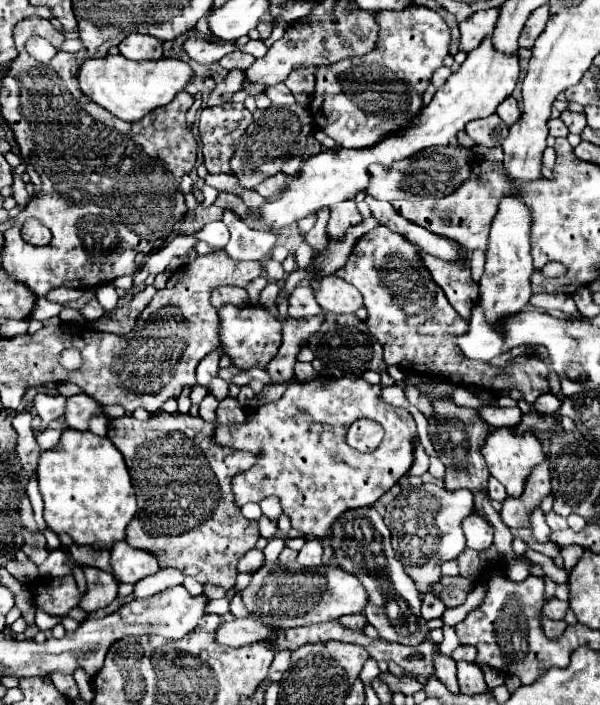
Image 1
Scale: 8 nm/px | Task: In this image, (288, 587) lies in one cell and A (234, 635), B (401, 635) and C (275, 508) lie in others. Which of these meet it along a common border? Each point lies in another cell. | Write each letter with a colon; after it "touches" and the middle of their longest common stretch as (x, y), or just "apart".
A: touches (271, 625)
B: touches (358, 579)
C: apart

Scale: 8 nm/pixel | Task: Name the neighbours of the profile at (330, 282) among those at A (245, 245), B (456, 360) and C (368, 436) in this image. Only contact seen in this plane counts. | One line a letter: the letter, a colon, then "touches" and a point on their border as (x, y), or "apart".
A: apart
B: touches (353, 286)
C: apart

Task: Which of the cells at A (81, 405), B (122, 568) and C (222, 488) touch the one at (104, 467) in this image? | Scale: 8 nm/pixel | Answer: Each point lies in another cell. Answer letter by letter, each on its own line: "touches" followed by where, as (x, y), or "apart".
A: touches (77, 429)
B: touches (116, 543)
C: touches (123, 458)

